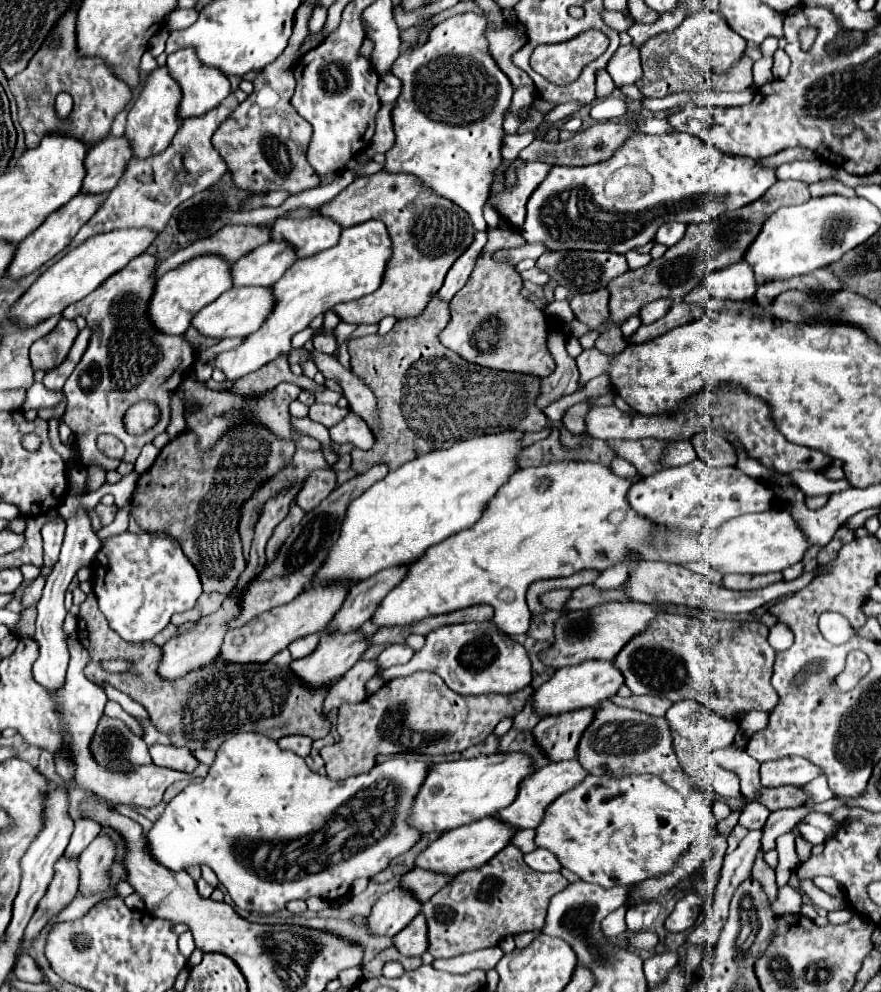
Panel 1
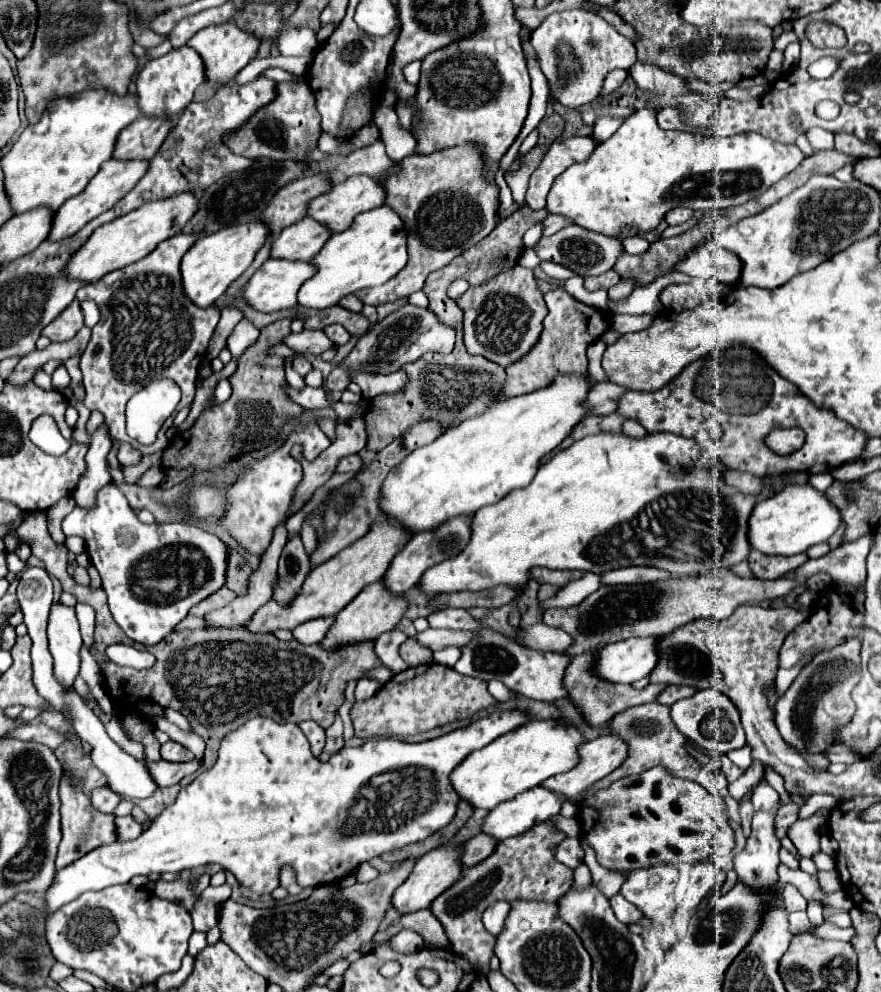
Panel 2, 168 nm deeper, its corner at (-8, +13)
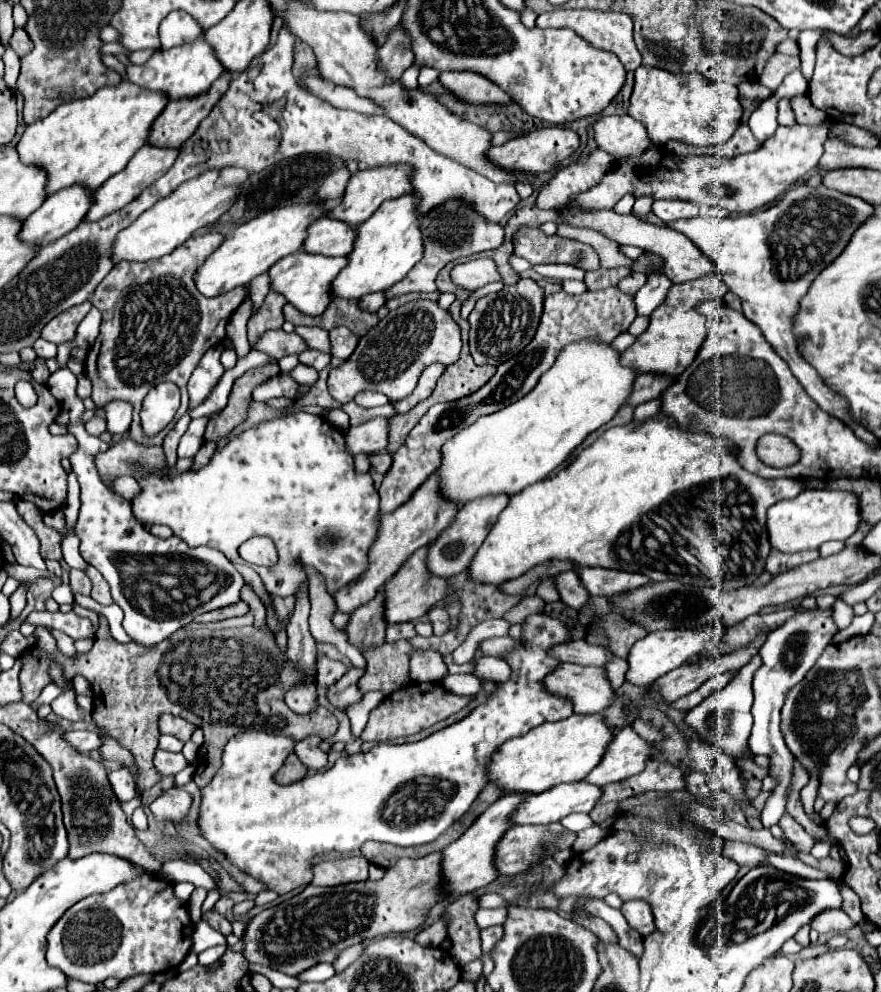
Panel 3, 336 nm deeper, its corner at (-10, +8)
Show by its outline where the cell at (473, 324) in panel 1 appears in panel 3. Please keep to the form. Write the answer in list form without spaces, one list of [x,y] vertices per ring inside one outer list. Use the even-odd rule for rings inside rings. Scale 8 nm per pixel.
[[[519,279],[511,287],[503,287],[499,293],[489,293],[475,303],[469,315],[471,333],[471,357],[477,365],[501,365],[515,357],[533,339],[543,313],[543,289],[533,279]]]

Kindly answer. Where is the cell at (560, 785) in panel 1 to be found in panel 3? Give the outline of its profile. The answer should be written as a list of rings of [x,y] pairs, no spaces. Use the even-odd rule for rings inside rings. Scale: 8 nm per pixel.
[[[623,727],[609,745],[609,751],[601,763],[585,777],[587,783],[607,785],[613,781],[625,781],[645,769],[645,763],[659,753],[657,747],[641,739],[633,727]]]

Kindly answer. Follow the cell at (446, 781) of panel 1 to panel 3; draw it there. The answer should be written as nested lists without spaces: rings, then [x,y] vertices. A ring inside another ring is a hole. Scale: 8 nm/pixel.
[[[573,713],[567,719],[555,723],[541,723],[527,735],[505,741],[501,749],[493,755],[489,775],[491,781],[497,783],[505,793],[541,793],[559,783],[585,779],[585,775],[589,775],[607,753],[611,739],[613,727],[609,727],[605,717],[601,717],[599,713]]]

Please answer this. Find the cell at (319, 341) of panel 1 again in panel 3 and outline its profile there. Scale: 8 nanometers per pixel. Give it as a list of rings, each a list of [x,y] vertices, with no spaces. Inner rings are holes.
[[[333,327],[333,331],[329,331],[329,341],[331,341],[331,355],[345,361],[355,351],[359,339],[347,327]]]

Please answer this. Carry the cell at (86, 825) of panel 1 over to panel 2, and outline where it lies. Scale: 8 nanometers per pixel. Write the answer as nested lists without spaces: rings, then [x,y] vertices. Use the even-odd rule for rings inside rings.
[[[107,786],[95,788],[95,790],[91,792],[91,804],[93,804],[97,810],[101,810],[103,814],[113,814],[113,810],[117,808],[119,802],[121,802],[121,798],[119,798],[115,792],[111,792]]]

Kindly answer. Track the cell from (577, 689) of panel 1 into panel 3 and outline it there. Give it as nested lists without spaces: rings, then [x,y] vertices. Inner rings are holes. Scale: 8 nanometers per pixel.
[[[701,627],[701,631],[653,631],[647,637],[639,639],[629,653],[629,671],[627,679],[635,685],[649,685],[671,669],[681,667],[683,663],[695,659],[709,643],[719,643],[727,627]]]

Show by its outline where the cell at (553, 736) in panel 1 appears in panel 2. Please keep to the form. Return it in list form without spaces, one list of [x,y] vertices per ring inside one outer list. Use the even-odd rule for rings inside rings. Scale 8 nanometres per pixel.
[[[587,652],[587,654],[581,654],[581,656],[575,656],[569,666],[567,666],[567,674],[563,678],[563,688],[567,690],[567,698],[575,704],[575,708],[581,712],[583,720],[593,726],[593,728],[601,728],[607,720],[611,720],[615,714],[631,708],[631,706],[639,706],[639,704],[645,704],[645,702],[655,702],[657,694],[665,688],[665,684],[649,684],[647,688],[643,690],[637,690],[629,684],[611,684],[611,682],[605,682],[597,676],[591,674],[591,662],[593,662],[593,654],[595,652]]]

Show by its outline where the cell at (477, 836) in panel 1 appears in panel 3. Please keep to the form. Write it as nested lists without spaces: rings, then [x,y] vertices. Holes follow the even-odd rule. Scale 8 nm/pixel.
[[[585,781],[563,783],[549,791],[529,795],[521,807],[513,813],[515,825],[545,825],[557,823],[571,813],[589,813],[597,799],[601,799],[603,789]]]

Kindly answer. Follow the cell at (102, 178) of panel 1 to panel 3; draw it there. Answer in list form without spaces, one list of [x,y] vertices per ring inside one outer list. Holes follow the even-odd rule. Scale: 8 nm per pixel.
[[[225,69],[225,75],[221,75],[221,79],[217,79],[217,83],[213,83],[213,87],[209,87],[209,91],[197,99],[169,101],[151,127],[149,143],[157,147],[181,147],[181,143],[185,143],[197,131],[199,123],[211,113],[213,105],[229,89],[233,75],[233,71]]]

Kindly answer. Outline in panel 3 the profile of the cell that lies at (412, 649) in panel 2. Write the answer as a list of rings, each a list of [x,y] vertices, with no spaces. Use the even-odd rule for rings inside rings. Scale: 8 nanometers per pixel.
[[[407,641],[381,643],[377,647],[365,649],[363,657],[367,659],[367,671],[359,679],[359,689],[363,693],[381,691],[385,697],[401,687],[411,683],[409,677],[409,651]]]

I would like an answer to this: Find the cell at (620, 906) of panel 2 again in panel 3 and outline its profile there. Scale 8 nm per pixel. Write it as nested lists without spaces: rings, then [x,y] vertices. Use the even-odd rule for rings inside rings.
[[[635,899],[635,901],[627,901],[621,907],[621,913],[625,915],[627,923],[639,931],[643,937],[647,937],[649,933],[655,931],[655,923],[653,923],[653,911],[651,905],[647,901]]]

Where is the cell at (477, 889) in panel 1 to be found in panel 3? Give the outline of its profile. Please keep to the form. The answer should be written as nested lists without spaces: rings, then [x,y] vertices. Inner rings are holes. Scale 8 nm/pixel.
[[[459,895],[445,911],[449,917],[447,937],[453,945],[449,953],[459,967],[481,957],[481,937],[473,917],[477,909],[479,907],[473,895]]]

